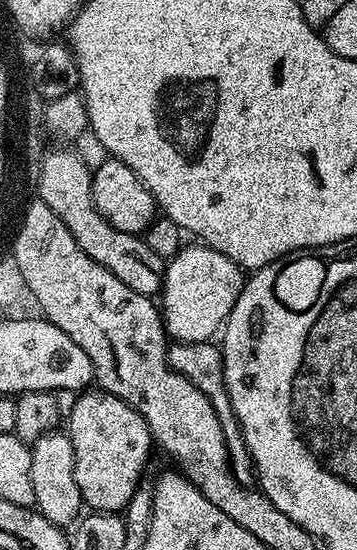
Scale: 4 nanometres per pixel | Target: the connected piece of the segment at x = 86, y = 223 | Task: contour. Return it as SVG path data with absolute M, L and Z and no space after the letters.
M74 150L50 151L42 156L42 163L39 165L38 202L49 205L49 209L53 209L57 217L61 217L69 233L73 233L77 245L81 245L83 252L93 257L97 265L105 265L105 269L109 269L113 277L125 281L125 285L129 285L133 293L158 296L163 286L165 260L157 257L153 249L149 249L146 238L121 233L121 229L113 229L113 225L109 225L109 221L101 217L91 192L92 168L86 167Z

